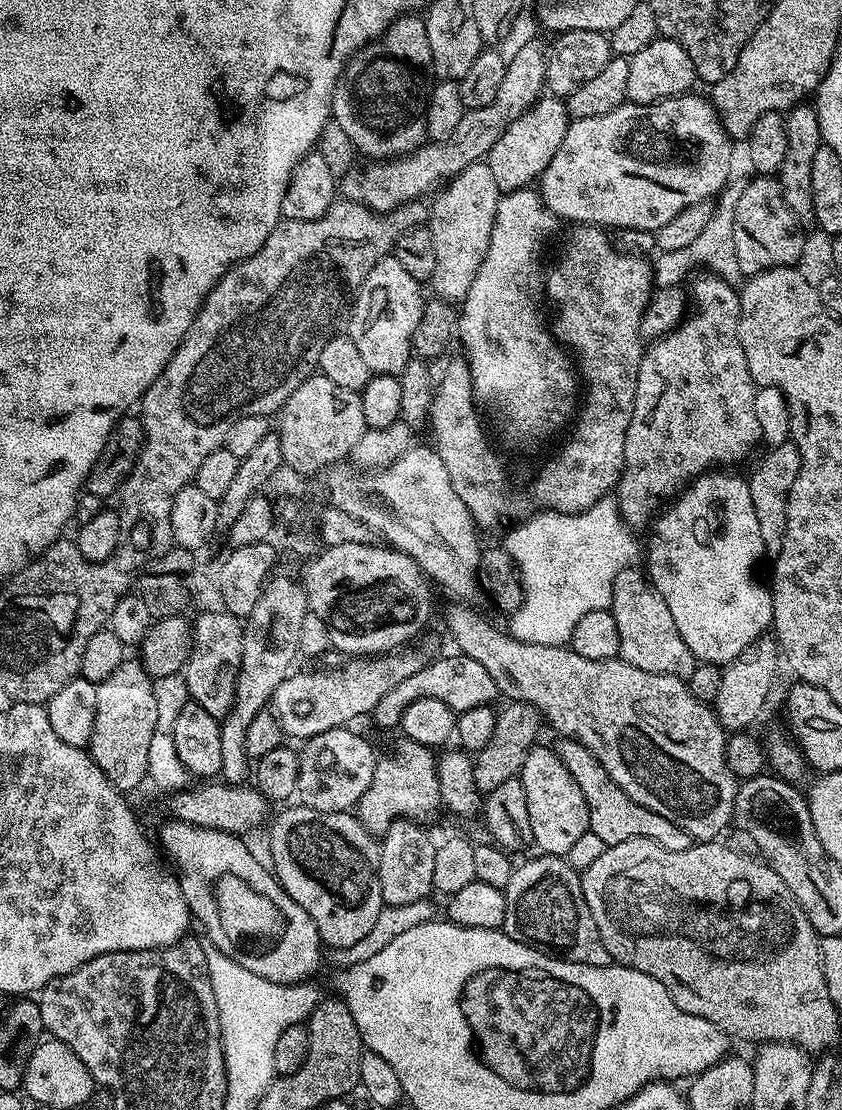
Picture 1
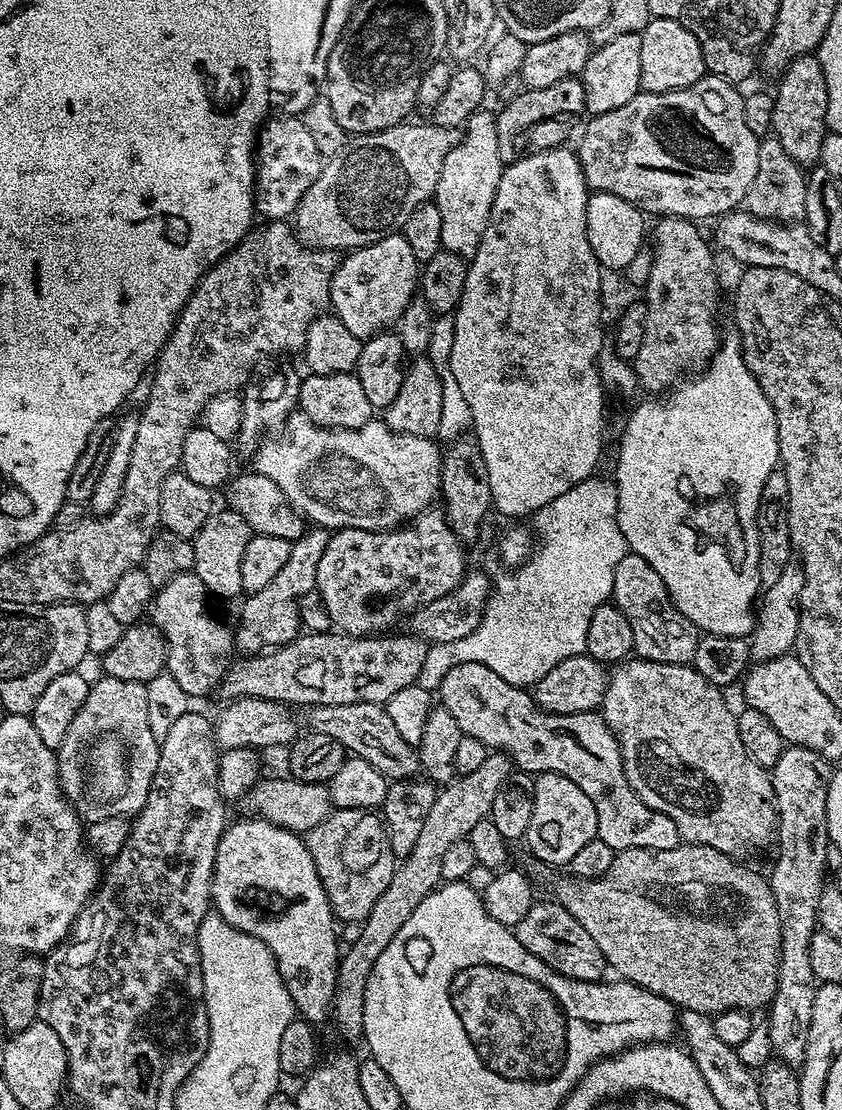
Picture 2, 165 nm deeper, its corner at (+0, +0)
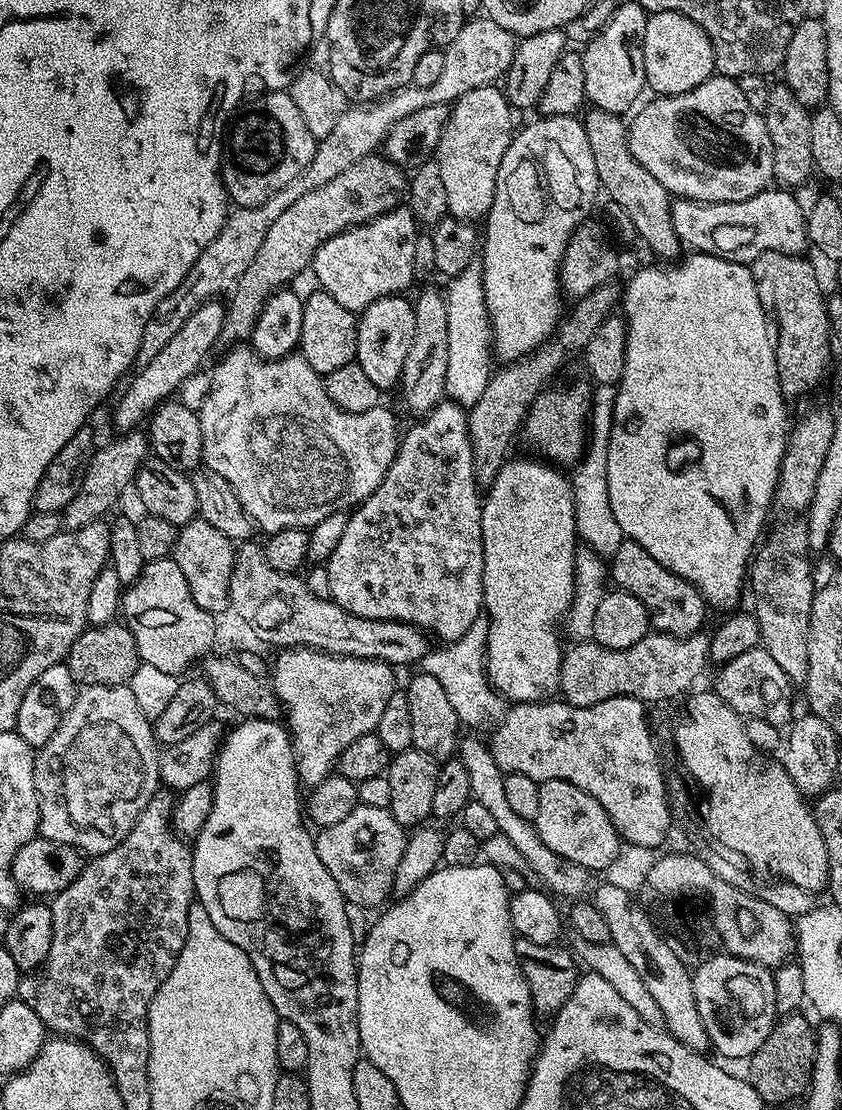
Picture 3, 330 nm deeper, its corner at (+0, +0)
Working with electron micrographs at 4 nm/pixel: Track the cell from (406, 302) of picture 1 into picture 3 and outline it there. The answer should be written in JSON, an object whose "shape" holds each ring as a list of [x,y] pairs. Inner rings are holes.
{"shape":[[[407,206],[392,209],[392,211],[374,218],[368,224],[360,224],[357,228],[347,228],[342,234],[332,236],[321,248],[316,251],[315,258],[310,265],[311,275],[316,275],[316,280],[321,289],[334,298],[346,310],[357,314],[370,307],[378,298],[395,296],[407,293],[412,280],[416,276],[414,270],[414,246],[418,239],[418,225]]]}

